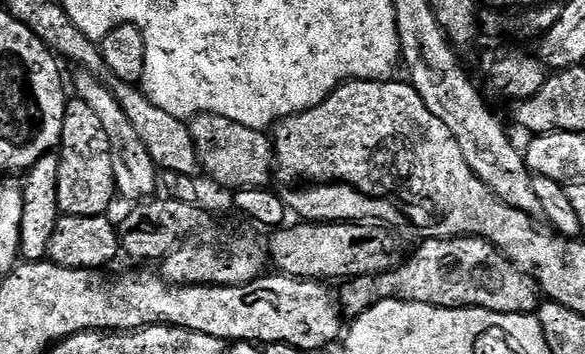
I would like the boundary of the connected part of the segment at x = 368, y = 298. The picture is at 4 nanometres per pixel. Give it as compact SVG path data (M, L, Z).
M428 237L418 243L415 254L412 257L410 254L398 268L373 277L344 280L343 290L337 293L342 312L354 319L378 301L388 299L436 305L442 309L488 309L494 313L531 315L538 310L541 290L535 280L488 241L480 237Z

